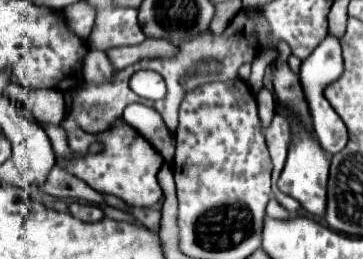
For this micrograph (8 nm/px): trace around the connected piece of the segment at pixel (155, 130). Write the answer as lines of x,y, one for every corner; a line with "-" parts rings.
140,103
128,105
124,109
124,119
128,125
132,125
144,139
148,139
154,148
162,155
164,161
172,162
175,154
175,137
172,131
168,131
166,123
160,119
160,115

